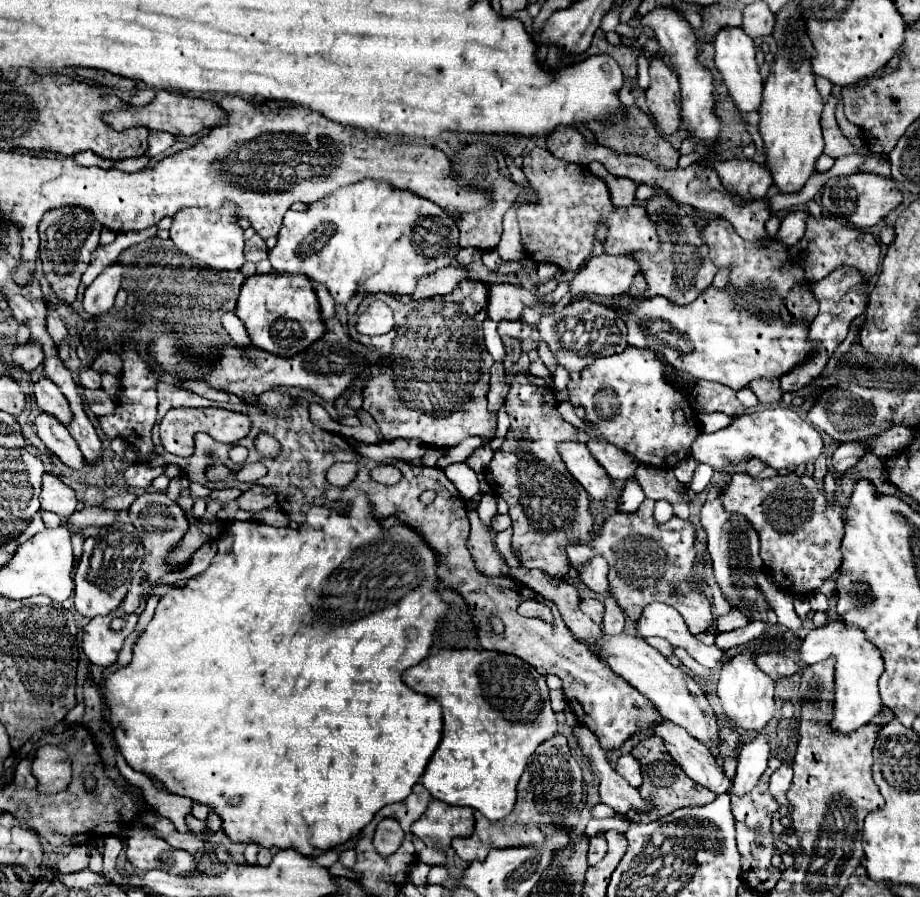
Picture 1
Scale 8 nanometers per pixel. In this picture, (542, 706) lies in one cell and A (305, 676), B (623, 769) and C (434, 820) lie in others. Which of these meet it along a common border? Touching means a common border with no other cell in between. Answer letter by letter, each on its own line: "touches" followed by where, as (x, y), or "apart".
A: touches (429, 696)
B: apart
C: touches (454, 805)

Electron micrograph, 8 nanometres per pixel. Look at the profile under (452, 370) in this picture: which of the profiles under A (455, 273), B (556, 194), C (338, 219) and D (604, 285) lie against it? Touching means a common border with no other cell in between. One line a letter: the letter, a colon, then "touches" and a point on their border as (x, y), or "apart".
A: touches (441, 295)
B: apart
C: touches (393, 296)
D: apart

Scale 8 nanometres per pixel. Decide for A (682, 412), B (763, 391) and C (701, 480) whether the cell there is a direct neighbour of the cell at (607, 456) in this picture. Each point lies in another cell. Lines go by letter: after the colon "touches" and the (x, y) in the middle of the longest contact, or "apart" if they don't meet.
A: touches (618, 447)
B: apart
C: apart

